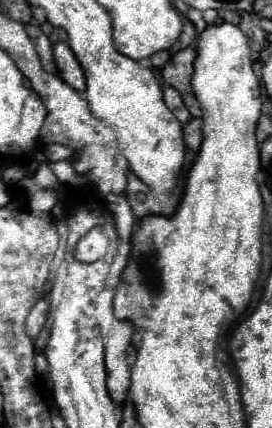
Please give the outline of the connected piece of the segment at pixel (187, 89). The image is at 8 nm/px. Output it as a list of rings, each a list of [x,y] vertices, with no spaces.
[[[187,47],[187,49],[181,49],[177,55],[173,55],[169,59],[169,63],[161,69],[161,75],[163,75],[163,81],[165,85],[169,87],[175,87],[181,97],[183,97],[183,103],[185,107],[191,111],[193,117],[201,117],[201,109],[199,109],[199,103],[191,91],[191,75],[193,75],[193,63],[195,63],[195,55],[197,51],[193,47]]]

